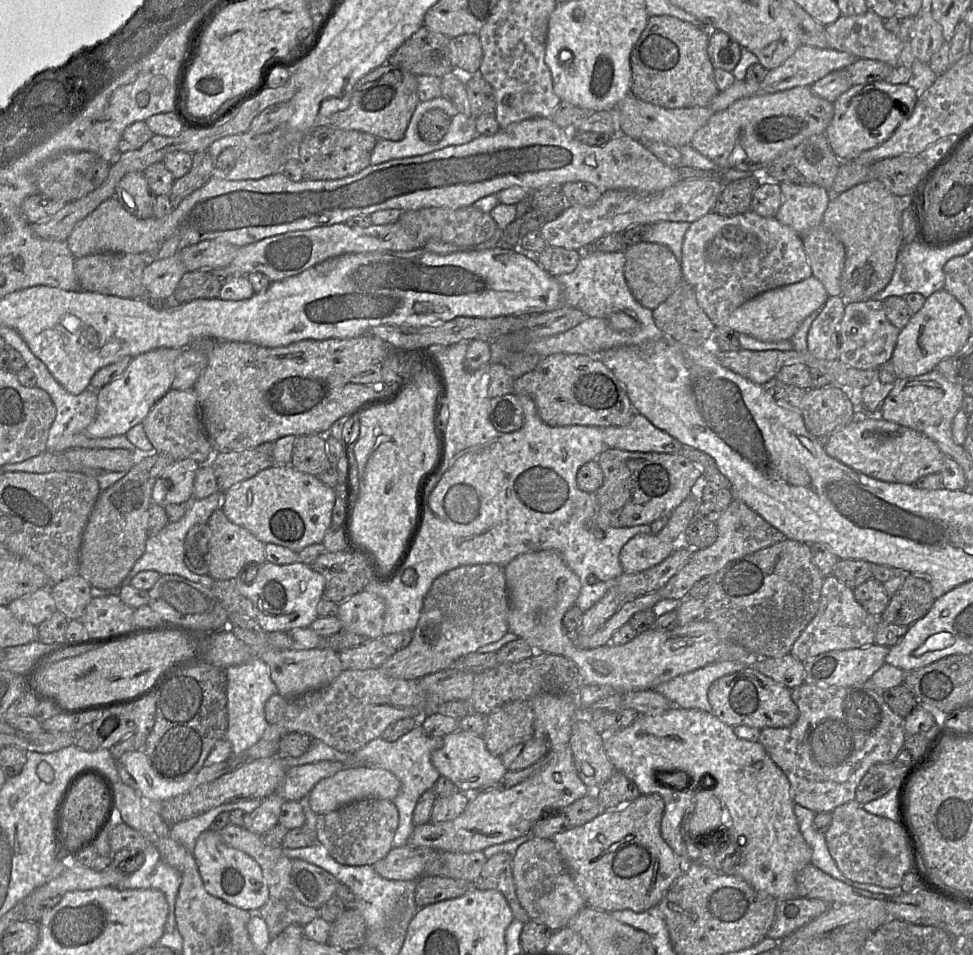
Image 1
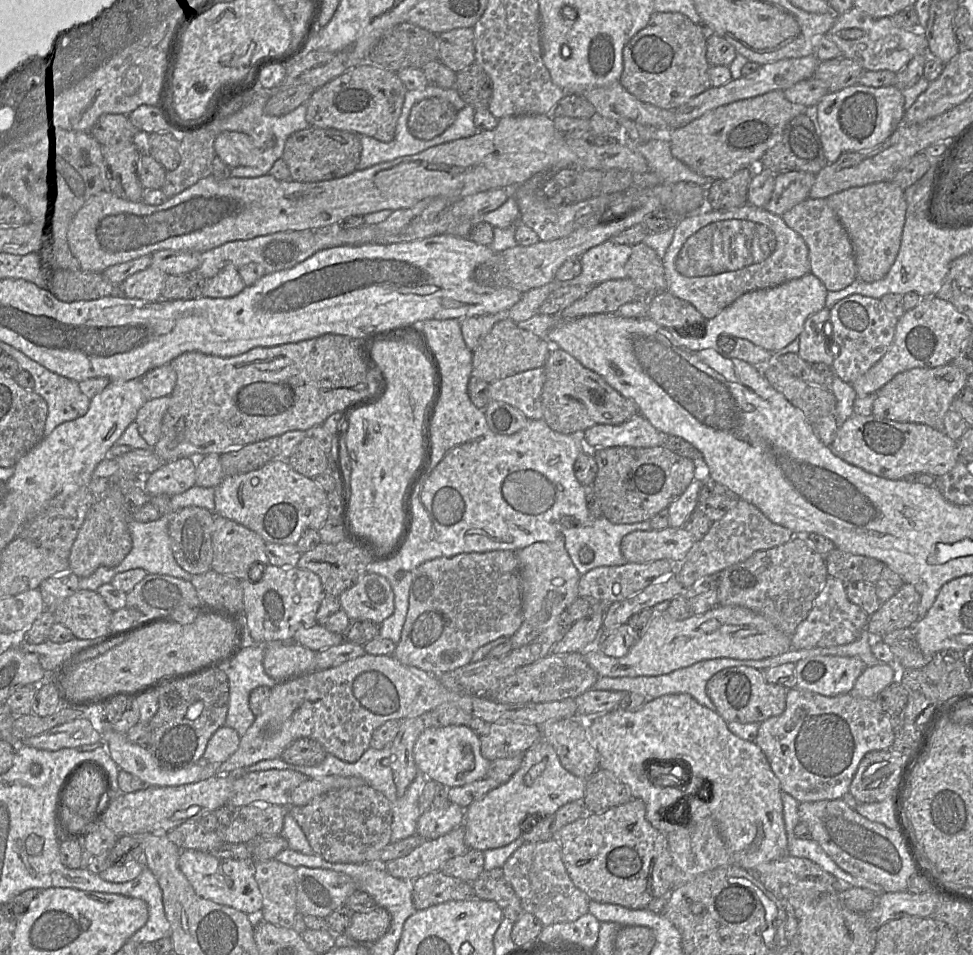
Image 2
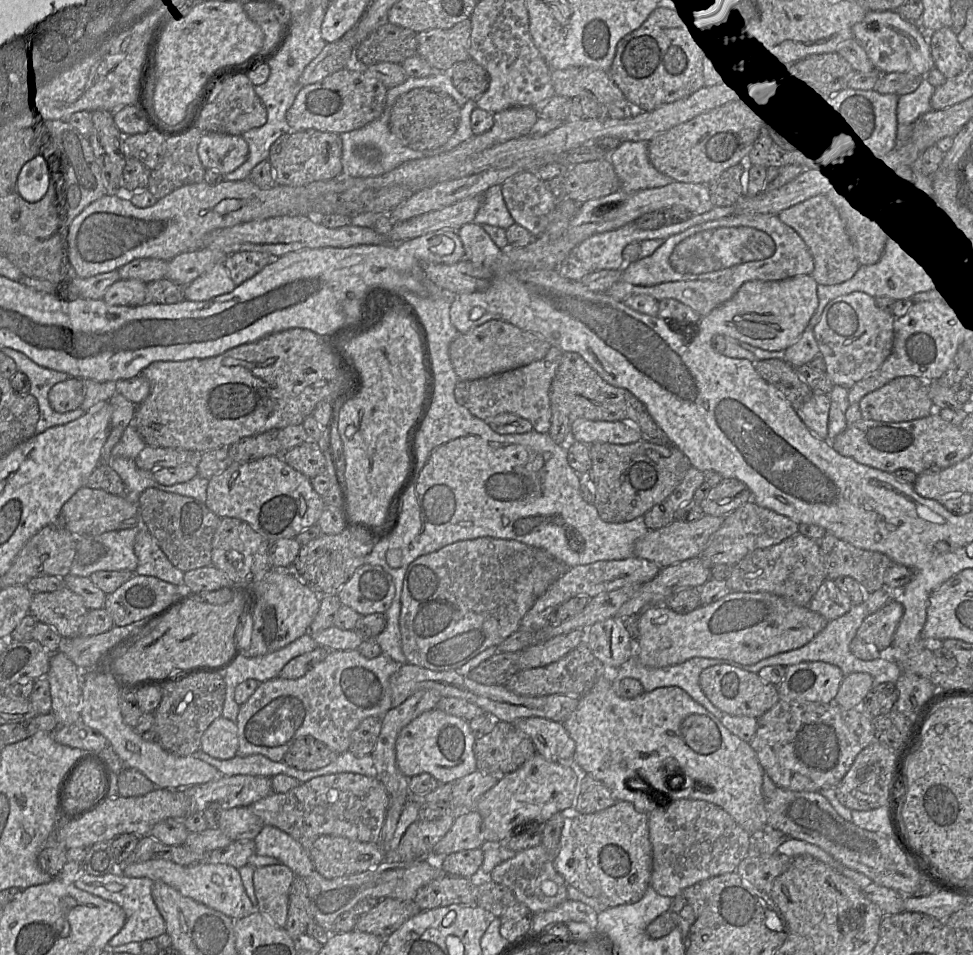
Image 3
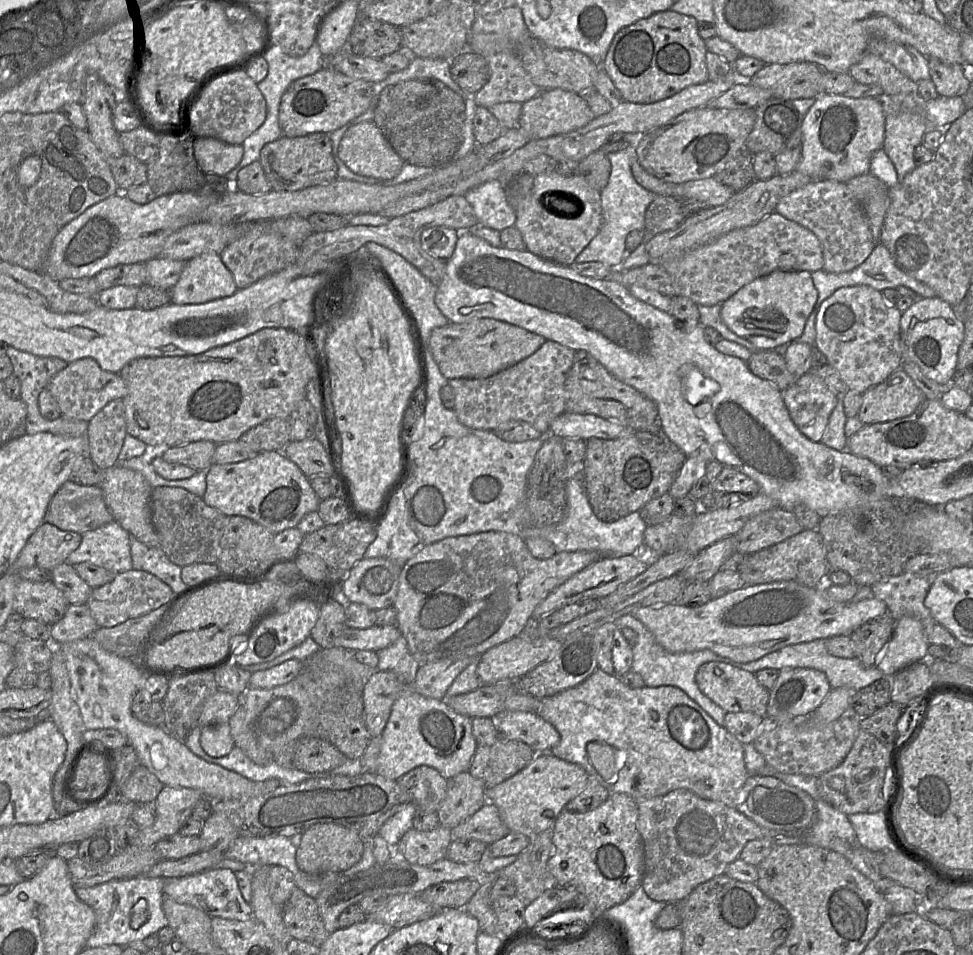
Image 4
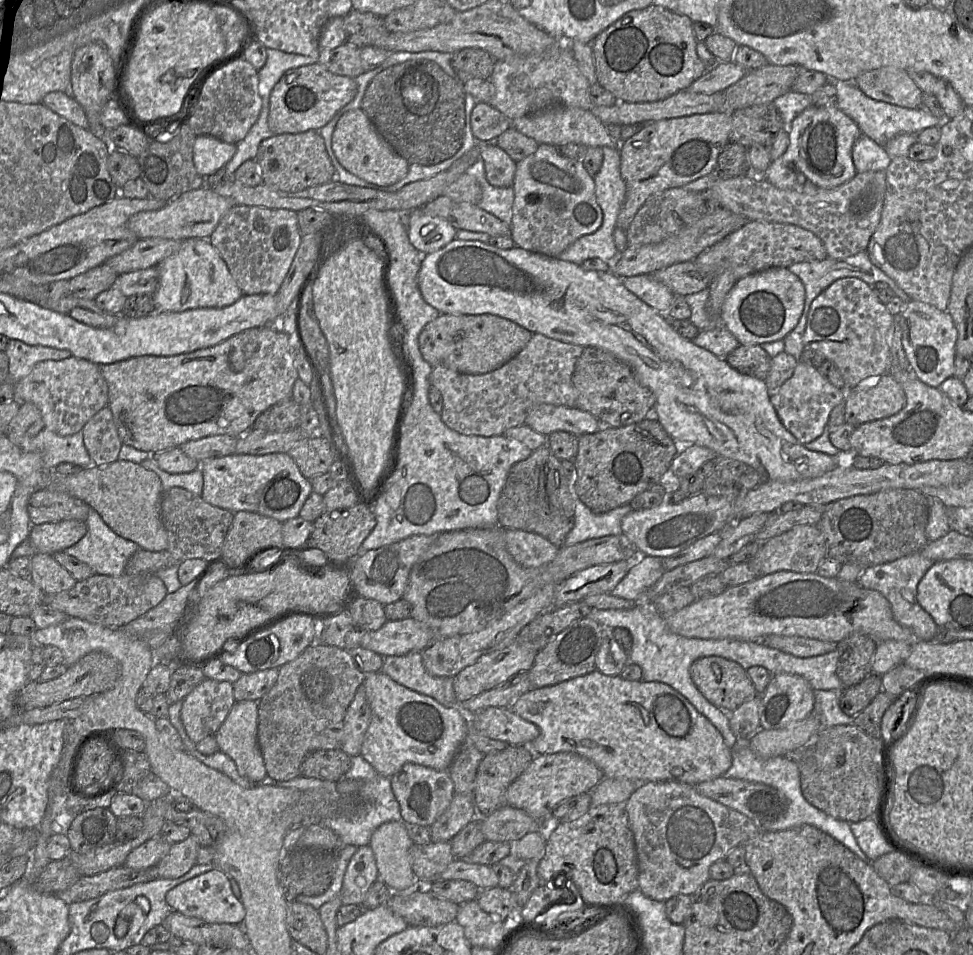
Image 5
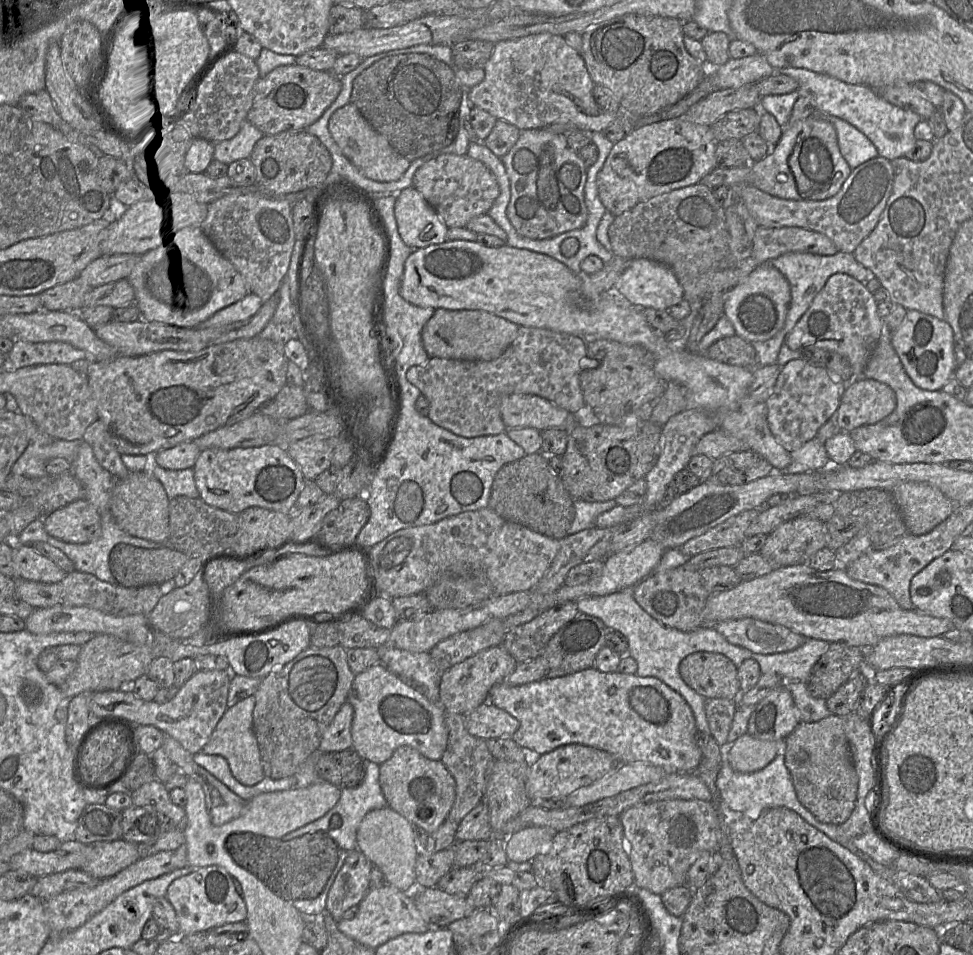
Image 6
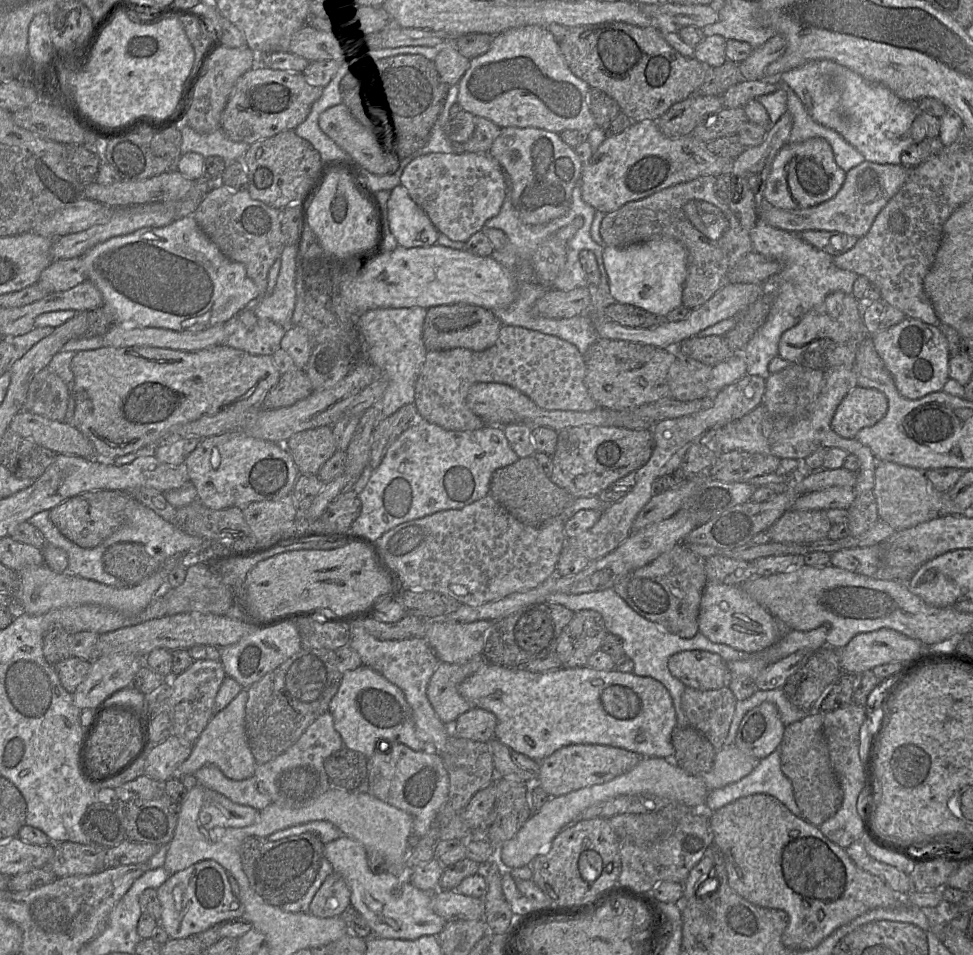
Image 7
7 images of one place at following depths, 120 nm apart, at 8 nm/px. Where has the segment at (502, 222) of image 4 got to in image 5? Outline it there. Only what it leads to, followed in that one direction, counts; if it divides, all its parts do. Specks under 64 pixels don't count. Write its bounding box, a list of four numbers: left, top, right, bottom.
[472,158,513,229]

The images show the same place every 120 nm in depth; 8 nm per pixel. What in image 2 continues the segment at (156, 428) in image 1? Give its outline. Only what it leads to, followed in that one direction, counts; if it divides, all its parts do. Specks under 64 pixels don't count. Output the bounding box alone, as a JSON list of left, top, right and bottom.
[135,396,170,447]

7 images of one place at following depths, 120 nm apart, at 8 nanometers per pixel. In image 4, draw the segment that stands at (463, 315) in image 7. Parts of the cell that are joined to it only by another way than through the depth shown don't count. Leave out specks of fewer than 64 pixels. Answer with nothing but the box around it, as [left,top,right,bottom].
[429,318,546,379]

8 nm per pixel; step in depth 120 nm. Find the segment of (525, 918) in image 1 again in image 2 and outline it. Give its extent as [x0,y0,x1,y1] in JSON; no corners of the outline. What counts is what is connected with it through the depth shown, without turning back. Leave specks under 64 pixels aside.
[472,867,524,922]

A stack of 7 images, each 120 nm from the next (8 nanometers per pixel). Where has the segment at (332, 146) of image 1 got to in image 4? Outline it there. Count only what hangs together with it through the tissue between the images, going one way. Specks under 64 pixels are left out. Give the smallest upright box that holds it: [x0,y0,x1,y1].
[259,132,338,191]

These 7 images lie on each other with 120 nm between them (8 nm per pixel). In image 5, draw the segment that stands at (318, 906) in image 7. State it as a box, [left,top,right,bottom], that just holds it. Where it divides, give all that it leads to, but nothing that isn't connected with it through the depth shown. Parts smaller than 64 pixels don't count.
[339,845,379,905]

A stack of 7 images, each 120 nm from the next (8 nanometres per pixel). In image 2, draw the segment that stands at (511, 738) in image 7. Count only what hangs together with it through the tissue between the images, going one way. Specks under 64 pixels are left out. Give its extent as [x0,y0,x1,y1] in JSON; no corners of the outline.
[586,694,788,871]

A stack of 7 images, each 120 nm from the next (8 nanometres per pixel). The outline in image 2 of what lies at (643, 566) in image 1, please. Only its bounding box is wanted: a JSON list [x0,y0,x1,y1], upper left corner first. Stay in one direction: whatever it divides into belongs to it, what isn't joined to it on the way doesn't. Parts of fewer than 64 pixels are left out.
[620,527,697,566]

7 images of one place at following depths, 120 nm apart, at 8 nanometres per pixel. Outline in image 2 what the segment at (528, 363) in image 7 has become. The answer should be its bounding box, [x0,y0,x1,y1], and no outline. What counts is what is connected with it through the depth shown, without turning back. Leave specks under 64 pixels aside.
[488,367,543,420]

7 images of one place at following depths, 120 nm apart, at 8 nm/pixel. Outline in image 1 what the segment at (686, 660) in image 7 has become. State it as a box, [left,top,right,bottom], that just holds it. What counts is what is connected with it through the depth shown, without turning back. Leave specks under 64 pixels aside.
[708,667,799,730]

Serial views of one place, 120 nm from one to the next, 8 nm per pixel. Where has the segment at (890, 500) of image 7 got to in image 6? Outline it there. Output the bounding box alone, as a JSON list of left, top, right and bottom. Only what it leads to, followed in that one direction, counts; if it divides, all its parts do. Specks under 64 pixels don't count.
[890,482,955,534]

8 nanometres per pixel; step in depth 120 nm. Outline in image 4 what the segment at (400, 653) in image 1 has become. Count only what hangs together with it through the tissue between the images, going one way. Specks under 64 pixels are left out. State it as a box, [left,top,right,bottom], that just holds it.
[393,531,604,666]

